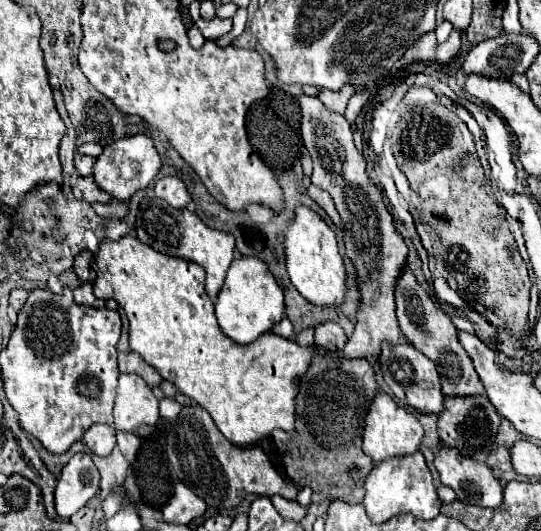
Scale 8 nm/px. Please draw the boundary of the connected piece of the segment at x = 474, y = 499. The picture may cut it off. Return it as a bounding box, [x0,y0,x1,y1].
[434,448,504,508]

